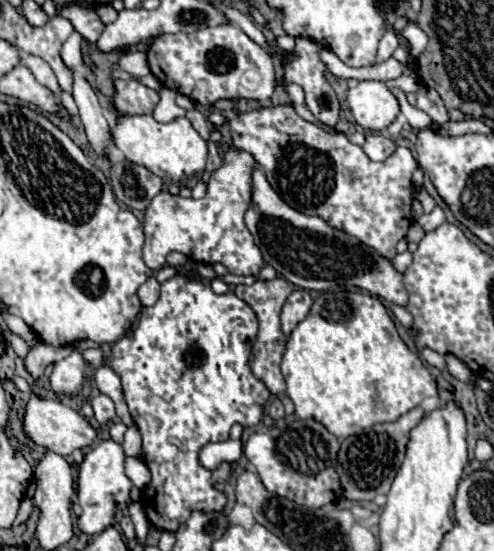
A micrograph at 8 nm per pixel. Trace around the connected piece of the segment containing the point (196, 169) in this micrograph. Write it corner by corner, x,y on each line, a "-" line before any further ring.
116,114
116,124
112,128
112,140
122,154
162,178
162,182
172,182
176,186
190,186
206,170
208,142
192,128
188,118
176,118
168,124
156,122
152,116
120,116

